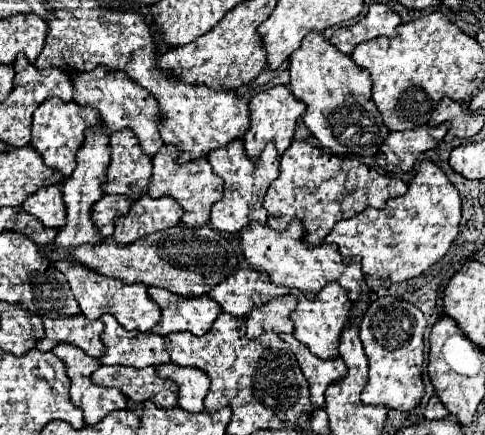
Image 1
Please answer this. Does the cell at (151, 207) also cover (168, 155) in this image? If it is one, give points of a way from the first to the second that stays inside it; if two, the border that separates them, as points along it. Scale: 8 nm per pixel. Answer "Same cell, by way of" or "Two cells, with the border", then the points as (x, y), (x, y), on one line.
Two cells, with the border (148, 194), (153, 198), (160, 198), (164, 195), (172, 196), (182, 206), (182, 209), (184, 210), (181, 222)

